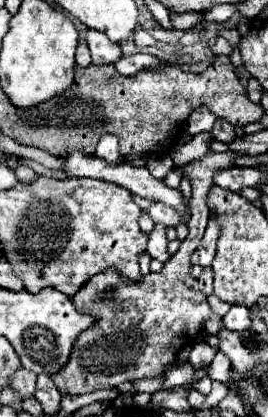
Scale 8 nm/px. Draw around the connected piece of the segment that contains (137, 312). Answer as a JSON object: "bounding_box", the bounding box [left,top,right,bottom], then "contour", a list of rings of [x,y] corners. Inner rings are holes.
{"bounding_box":[54,151,242,393],"contour":[[[226,151],[226,153],[208,153],[202,159],[196,159],[192,163],[188,163],[186,167],[180,167],[182,175],[190,177],[192,181],[192,215],[188,221],[188,237],[180,243],[180,249],[176,255],[172,255],[166,263],[164,269],[160,273],[148,273],[144,275],[140,281],[132,281],[122,277],[116,269],[104,269],[102,273],[94,275],[76,295],[72,295],[72,303],[76,309],[80,309],[82,313],[94,315],[94,325],[88,327],[86,331],[82,331],[74,345],[72,345],[72,353],[68,363],[54,375],[54,385],[58,385],[58,389],[62,393],[90,393],[96,389],[112,389],[122,385],[124,381],[134,381],[134,379],[142,379],[142,377],[158,377],[166,371],[168,365],[172,365],[176,361],[178,351],[186,345],[186,337],[188,343],[192,343],[192,337],[198,337],[198,333],[204,327],[204,321],[210,317],[210,305],[206,303],[206,295],[202,295],[202,291],[198,289],[198,279],[194,279],[190,275],[190,255],[196,251],[196,247],[200,245],[200,239],[204,235],[204,229],[208,224],[208,191],[214,187],[214,175],[222,169],[232,169],[236,167],[236,159],[242,157],[242,153],[234,153],[234,151]]]}

